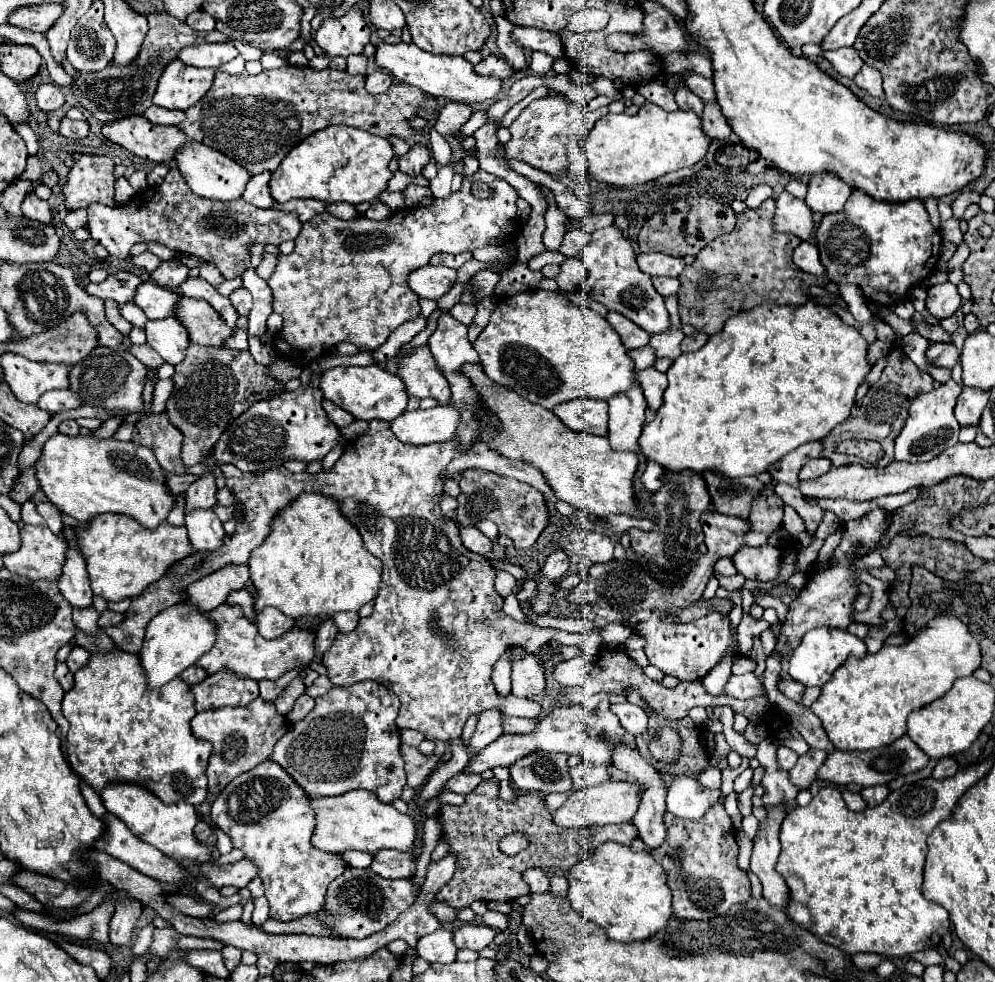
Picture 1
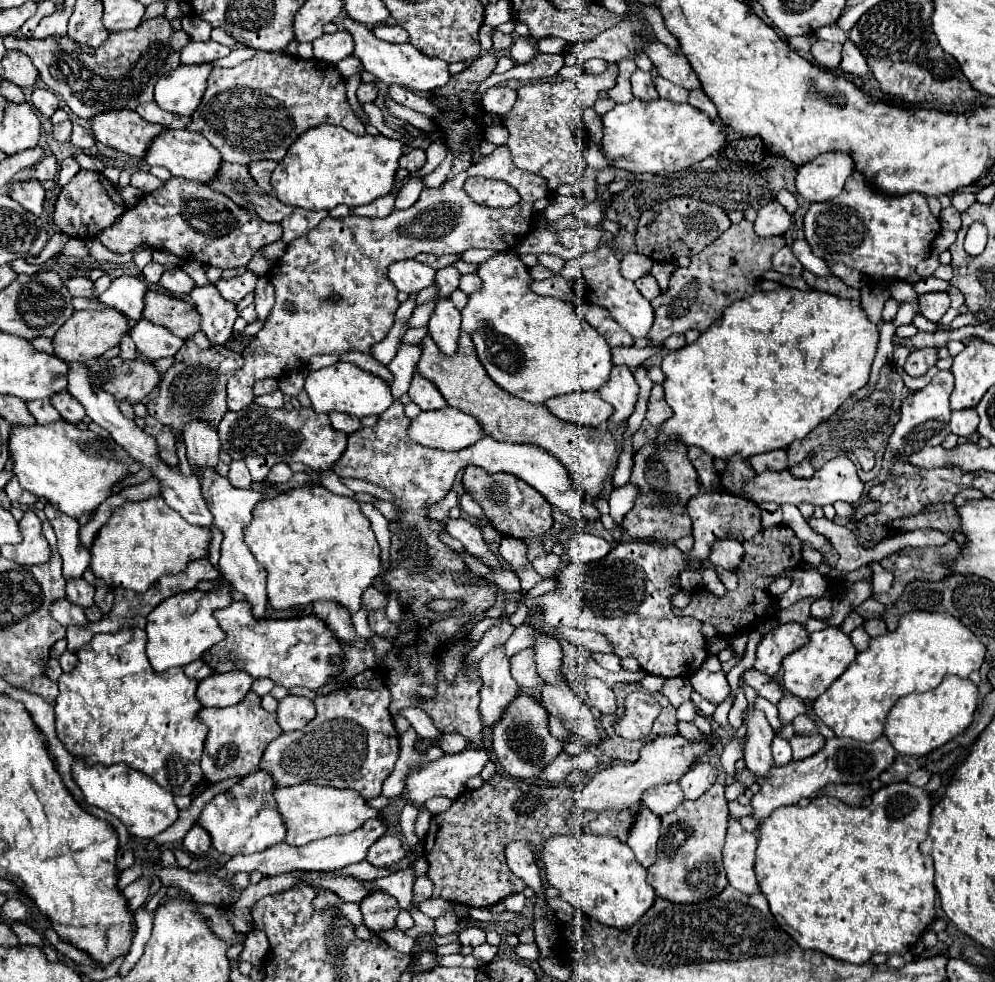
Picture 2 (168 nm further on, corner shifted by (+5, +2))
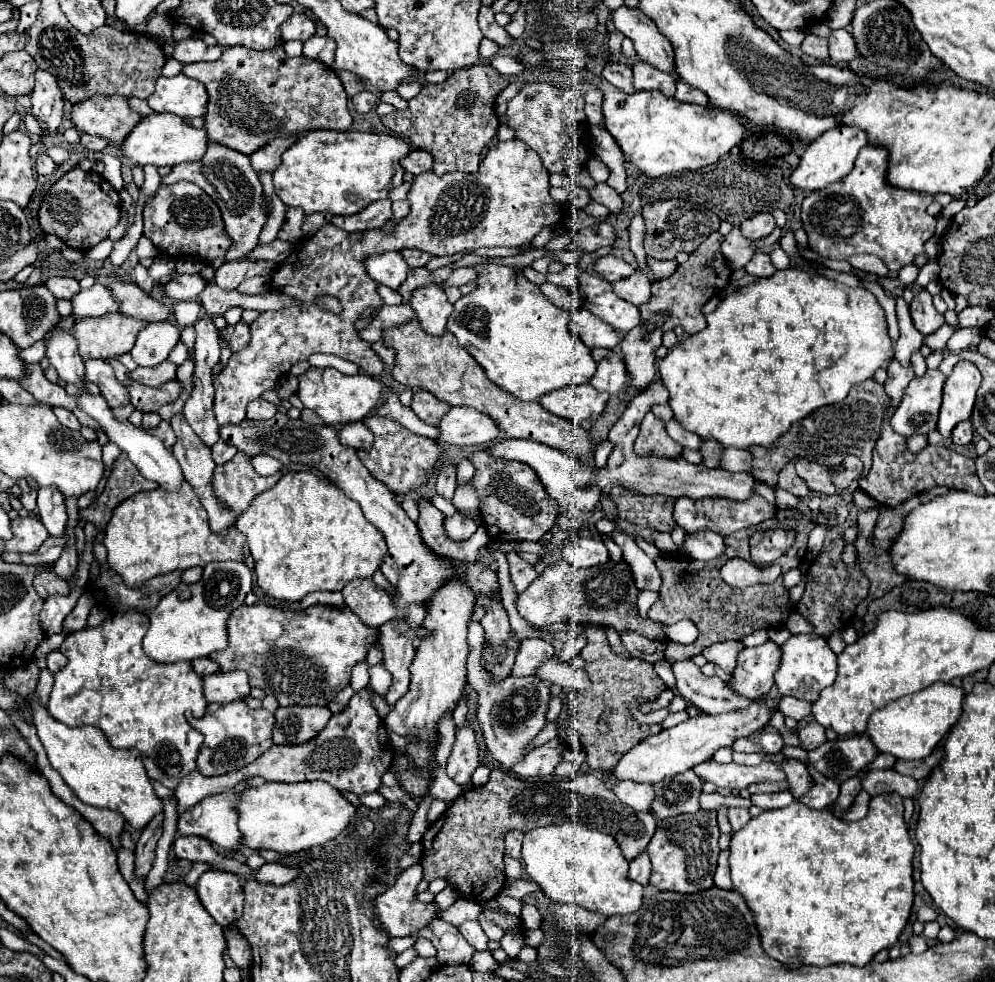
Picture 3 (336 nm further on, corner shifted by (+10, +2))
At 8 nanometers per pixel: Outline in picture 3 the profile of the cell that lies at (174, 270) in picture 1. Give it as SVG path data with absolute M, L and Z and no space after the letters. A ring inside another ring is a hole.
M177 275L169 283L159 285L163 293L173 301L193 301L205 289L201 275Z

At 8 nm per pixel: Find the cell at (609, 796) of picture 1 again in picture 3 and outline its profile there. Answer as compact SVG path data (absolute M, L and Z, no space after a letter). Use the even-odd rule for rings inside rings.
M759 699L741 711L725 715L701 713L671 729L663 729L659 735L643 739L629 753L625 753L617 763L617 767L611 771L611 779L613 783L621 783L627 779L633 779L637 783L659 783L667 777L693 769L695 765L709 761L719 747L731 747L735 737L749 737L753 731L765 727L769 723L769 709L777 709L777 703L771 699L763 699L761 703Z

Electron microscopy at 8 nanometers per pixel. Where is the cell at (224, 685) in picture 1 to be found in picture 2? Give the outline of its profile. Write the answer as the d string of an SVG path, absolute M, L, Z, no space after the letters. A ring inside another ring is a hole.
M244 671L214 673L200 681L196 695L204 707L236 705L250 691L252 681L254 679L250 675L246 675Z

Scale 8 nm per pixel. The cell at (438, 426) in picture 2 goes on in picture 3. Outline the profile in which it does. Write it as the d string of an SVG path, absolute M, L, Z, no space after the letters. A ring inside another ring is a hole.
M451 407L447 415L439 419L439 443L467 447L467 445L485 445L495 441L501 433L491 417L483 415L471 407Z

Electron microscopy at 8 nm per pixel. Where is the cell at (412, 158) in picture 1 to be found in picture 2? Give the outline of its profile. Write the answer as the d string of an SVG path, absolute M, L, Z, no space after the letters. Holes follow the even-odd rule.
M338 125L312 127L302 133L298 141L288 149L286 157L278 163L272 173L272 185L276 197L292 207L302 207L308 211L334 209L336 205L358 207L372 203L374 199L388 195L394 187L398 159L400 167L408 171L418 171L426 163L426 153L422 149L412 149L404 153L404 143L384 135L354 135Z

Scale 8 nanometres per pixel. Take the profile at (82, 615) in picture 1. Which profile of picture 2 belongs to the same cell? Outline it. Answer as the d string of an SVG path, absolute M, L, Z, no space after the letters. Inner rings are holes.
M68 579L66 581L66 597L74 605L90 607L94 603L94 587L88 585L84 579Z

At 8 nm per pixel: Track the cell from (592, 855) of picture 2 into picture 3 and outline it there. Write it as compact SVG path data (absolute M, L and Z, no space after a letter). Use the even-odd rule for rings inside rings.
M575 823L539 827L525 833L523 861L531 879L551 901L563 901L605 917L635 913L643 903L643 885L629 879L629 863L615 839Z

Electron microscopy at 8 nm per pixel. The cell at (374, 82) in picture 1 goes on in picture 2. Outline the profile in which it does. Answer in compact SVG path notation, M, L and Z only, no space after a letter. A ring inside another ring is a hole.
M362 83L358 87L358 103L370 103L378 97L378 85L376 83Z

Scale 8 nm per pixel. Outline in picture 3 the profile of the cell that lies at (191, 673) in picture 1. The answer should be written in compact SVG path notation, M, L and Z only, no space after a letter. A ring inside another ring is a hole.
M195 659L193 663L193 671L197 673L197 675L209 675L209 673L217 673L219 671L219 667L217 667L217 663L213 663L211 659Z

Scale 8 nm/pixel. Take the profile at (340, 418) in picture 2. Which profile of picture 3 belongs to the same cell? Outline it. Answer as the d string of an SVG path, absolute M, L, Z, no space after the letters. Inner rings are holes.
M353 421L353 423L345 423L339 429L339 441L345 443L347 447L369 449L373 445L373 433L361 421Z

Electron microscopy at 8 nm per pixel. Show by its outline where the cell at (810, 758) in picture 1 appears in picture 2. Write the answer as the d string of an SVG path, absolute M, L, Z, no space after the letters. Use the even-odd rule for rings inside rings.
M794 733L794 737L790 739L794 759L806 759L806 757L818 753L822 749L824 741L826 739L822 735L818 735L818 733L814 733L814 735L810 735L810 733Z

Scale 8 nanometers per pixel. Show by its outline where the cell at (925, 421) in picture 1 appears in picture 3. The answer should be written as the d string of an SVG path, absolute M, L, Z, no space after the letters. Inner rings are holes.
M927 369L925 375L915 377L903 393L897 411L891 417L891 427L905 439L915 433L927 435L937 427L945 375L939 369Z

